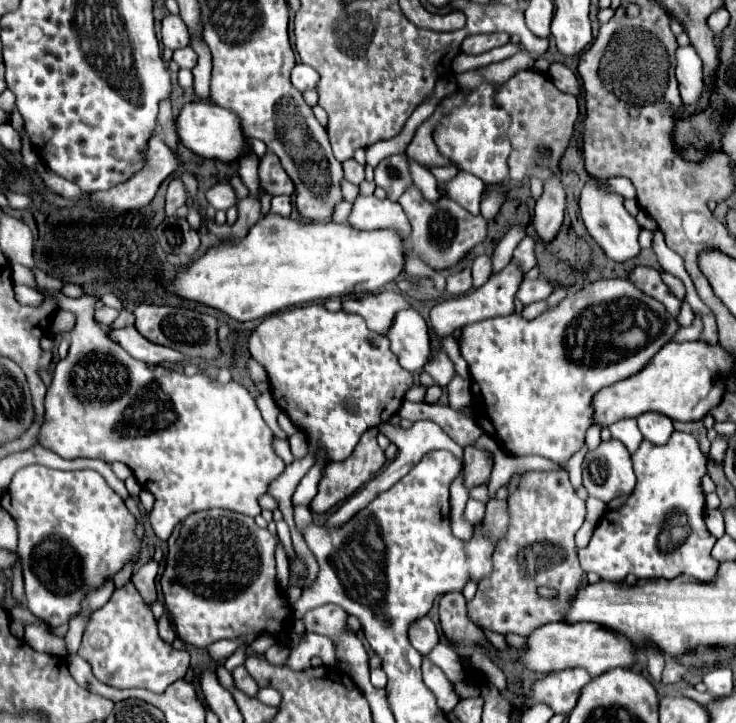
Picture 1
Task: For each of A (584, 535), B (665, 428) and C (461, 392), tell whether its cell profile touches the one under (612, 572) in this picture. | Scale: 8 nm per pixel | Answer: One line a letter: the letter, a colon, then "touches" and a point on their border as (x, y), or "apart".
A: touches (590, 538)
B: touches (656, 443)
C: apart

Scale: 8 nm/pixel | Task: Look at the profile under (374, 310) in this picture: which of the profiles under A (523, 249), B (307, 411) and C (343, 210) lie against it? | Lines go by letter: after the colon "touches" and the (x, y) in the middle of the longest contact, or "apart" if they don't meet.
A: apart
B: touches (365, 321)
C: apart

